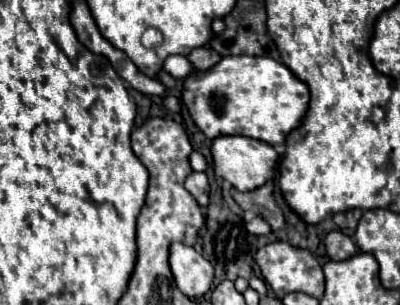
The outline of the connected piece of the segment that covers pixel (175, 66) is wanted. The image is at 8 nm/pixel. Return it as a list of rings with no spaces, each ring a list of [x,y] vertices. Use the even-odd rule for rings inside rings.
[[[168,56],[168,60],[164,62],[164,70],[174,78],[186,78],[192,72],[192,64],[186,56]]]

